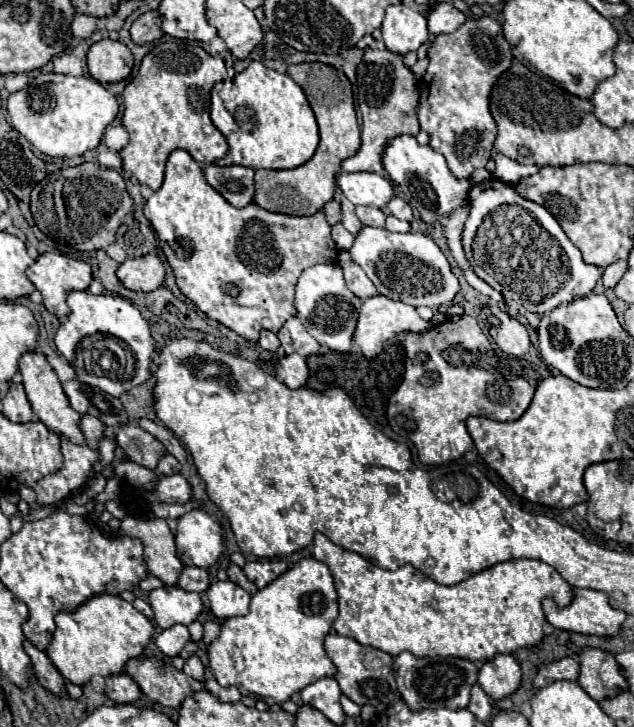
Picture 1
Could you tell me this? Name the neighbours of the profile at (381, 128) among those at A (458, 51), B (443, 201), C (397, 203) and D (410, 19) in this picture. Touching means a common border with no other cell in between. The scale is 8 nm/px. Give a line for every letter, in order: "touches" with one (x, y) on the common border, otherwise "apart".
A: touches (417, 104)
B: touches (387, 144)
C: apart
D: touches (392, 51)

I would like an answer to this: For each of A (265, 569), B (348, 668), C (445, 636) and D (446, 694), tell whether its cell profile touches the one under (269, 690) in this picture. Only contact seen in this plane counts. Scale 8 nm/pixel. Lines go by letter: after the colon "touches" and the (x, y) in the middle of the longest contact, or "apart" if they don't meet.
A: touches (275, 578)
B: touches (327, 654)
C: touches (334, 586)
D: apart

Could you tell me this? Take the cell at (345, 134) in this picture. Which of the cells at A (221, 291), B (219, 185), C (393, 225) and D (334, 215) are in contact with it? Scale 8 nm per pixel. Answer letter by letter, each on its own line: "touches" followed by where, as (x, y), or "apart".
A: touches (284, 213)
B: touches (254, 186)
C: apart
D: touches (326, 203)

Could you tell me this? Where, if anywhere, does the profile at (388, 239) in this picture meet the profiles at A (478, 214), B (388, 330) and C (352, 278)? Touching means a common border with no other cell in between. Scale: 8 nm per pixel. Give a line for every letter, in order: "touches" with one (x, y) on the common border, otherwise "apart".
A: apart
B: touches (397, 300)
C: touches (363, 271)

